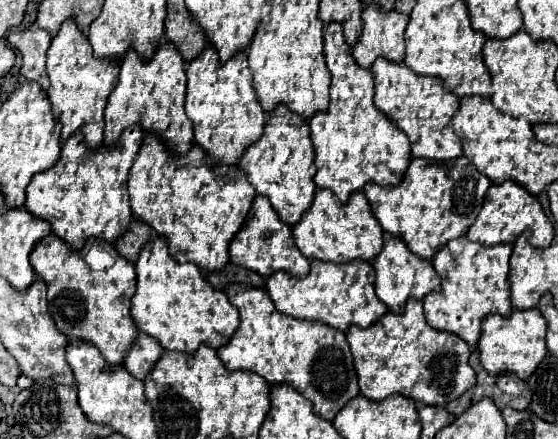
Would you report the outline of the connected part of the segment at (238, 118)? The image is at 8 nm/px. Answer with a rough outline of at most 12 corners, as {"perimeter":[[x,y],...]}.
{"perimeter":[[246,53],[188,63],[186,115],[216,163],[238,163],[266,111]]}

